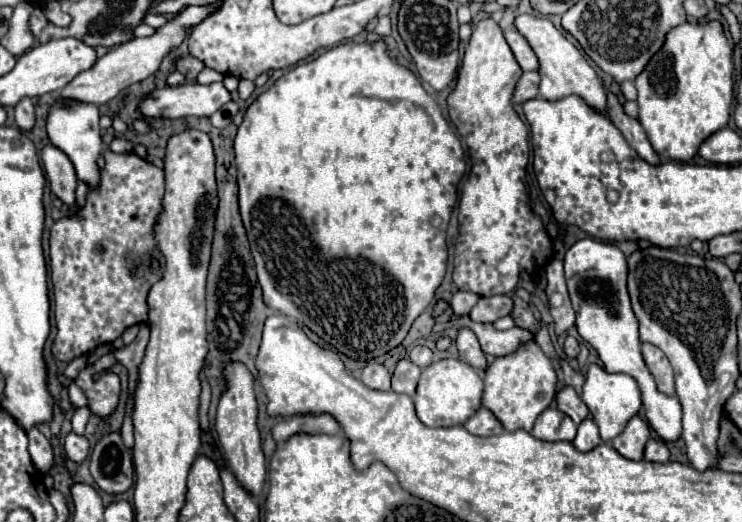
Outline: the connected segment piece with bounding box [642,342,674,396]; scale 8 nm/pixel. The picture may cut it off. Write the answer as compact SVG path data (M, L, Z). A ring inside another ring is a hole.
M644 342L642 356L644 356L644 362L658 384L658 390L672 396L674 394L674 374L672 374L672 366L670 366L666 354L660 348L656 348L654 344Z

